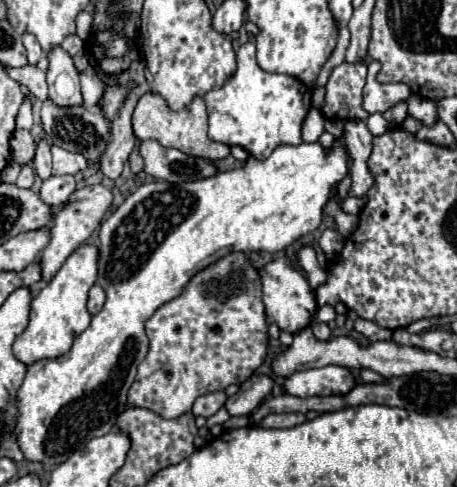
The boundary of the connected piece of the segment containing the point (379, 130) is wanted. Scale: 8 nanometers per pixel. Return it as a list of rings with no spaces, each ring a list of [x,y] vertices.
[[[375,112],[375,114],[371,114],[371,116],[367,118],[367,128],[369,128],[369,132],[371,132],[373,136],[383,136],[383,132],[387,132],[387,130],[391,128],[391,124],[385,120],[383,114]]]

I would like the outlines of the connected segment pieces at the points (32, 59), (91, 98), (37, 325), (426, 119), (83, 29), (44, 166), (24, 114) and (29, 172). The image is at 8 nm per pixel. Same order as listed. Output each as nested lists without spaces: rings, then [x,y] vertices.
[[[23,34],[21,36],[21,40],[23,40],[23,46],[25,46],[25,50],[27,50],[27,58],[29,58],[29,64],[37,64],[37,60],[43,56],[43,50],[39,48],[39,42],[35,40],[35,36],[31,36],[31,34]]]
[[[93,68],[81,72],[79,78],[81,78],[81,94],[83,94],[85,106],[87,108],[99,106],[99,100],[103,98],[103,92],[105,92],[103,78],[99,78],[99,74]]]
[[[81,244],[59,268],[55,278],[43,286],[43,290],[33,298],[29,324],[25,332],[15,340],[15,356],[23,364],[33,364],[43,358],[57,358],[65,354],[75,336],[79,336],[91,322],[87,310],[89,288],[97,282],[99,274],[99,248],[93,244]]]
[[[413,94],[407,100],[407,104],[409,104],[409,116],[421,120],[425,126],[431,126],[437,120],[437,108],[435,108],[433,100],[427,100],[423,96]]]
[[[87,11],[80,12],[76,17],[76,35],[86,40],[92,29],[93,15]]]
[[[39,142],[37,144],[33,166],[35,166],[35,172],[37,172],[37,176],[41,180],[47,180],[51,176],[51,152],[49,152],[49,144],[47,142]]]
[[[25,100],[25,102],[21,104],[21,108],[19,108],[19,114],[17,114],[17,126],[29,130],[31,124],[33,124],[33,118],[31,118],[31,102]]]
[[[25,164],[19,178],[17,178],[17,186],[19,188],[31,188],[33,180],[35,180],[35,172],[33,172],[33,168],[29,164]]]

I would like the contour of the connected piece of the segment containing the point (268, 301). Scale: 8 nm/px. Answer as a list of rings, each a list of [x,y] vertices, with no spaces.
[[[279,258],[271,264],[267,264],[261,270],[261,282],[263,282],[263,304],[265,304],[265,314],[267,314],[269,324],[277,324],[281,330],[287,330],[291,334],[295,334],[311,324],[311,320],[317,312],[315,294],[311,292],[303,272],[297,266],[293,266],[291,260]]]

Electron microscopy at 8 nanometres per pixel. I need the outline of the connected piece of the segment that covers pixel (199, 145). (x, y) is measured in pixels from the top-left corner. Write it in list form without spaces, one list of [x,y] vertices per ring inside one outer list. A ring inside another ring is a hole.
[[[145,94],[133,112],[133,132],[139,140],[157,140],[165,148],[177,148],[189,156],[207,158],[211,162],[217,162],[221,158],[229,156],[229,146],[211,142],[207,138],[207,106],[201,96],[197,96],[187,108],[183,110],[171,110],[167,102],[159,94]]]

